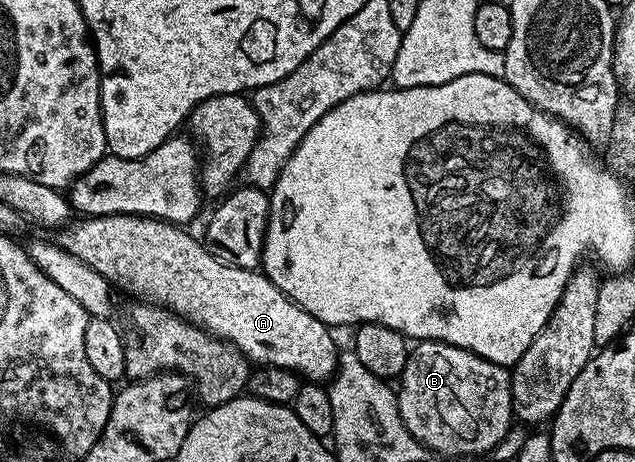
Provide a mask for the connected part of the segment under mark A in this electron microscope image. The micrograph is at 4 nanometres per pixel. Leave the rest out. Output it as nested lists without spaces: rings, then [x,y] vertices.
[[[108,214],[107,216],[81,216],[76,220],[70,221],[68,224],[60,227],[59,236],[56,235],[55,241],[57,245],[63,247],[67,252],[71,252],[71,256],[75,256],[83,264],[87,264],[91,268],[95,268],[95,272],[99,272],[99,276],[103,276],[114,287],[126,290],[132,297],[137,300],[148,300],[150,303],[164,306],[170,314],[178,314],[179,317],[185,318],[189,322],[193,322],[201,330],[206,330],[208,334],[214,334],[217,338],[222,338],[225,342],[233,343],[233,346],[239,348],[239,352],[243,352],[250,363],[257,366],[278,366],[279,368],[287,368],[301,375],[302,379],[308,380],[313,384],[325,384],[332,379],[337,373],[337,364],[339,361],[339,349],[333,343],[330,327],[325,326],[319,320],[315,320],[315,316],[311,316],[311,312],[307,312],[303,308],[299,308],[299,304],[292,302],[288,296],[279,288],[275,288],[275,284],[260,269],[248,270],[247,268],[239,268],[238,266],[228,266],[226,262],[215,257],[204,245],[200,237],[192,238],[188,234],[188,229],[182,228],[180,225],[172,222],[164,222],[162,218],[146,218],[143,214]]]

